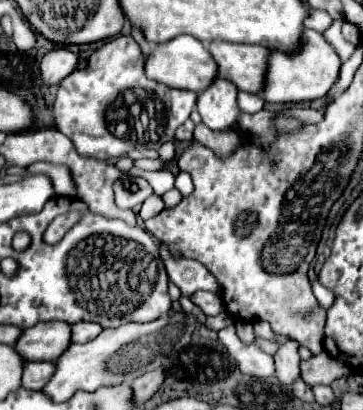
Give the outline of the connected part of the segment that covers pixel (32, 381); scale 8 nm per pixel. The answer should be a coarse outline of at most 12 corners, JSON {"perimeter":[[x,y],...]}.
{"perimeter":[[30,361],[24,365],[22,385],[42,391],[56,371],[54,363]]}

